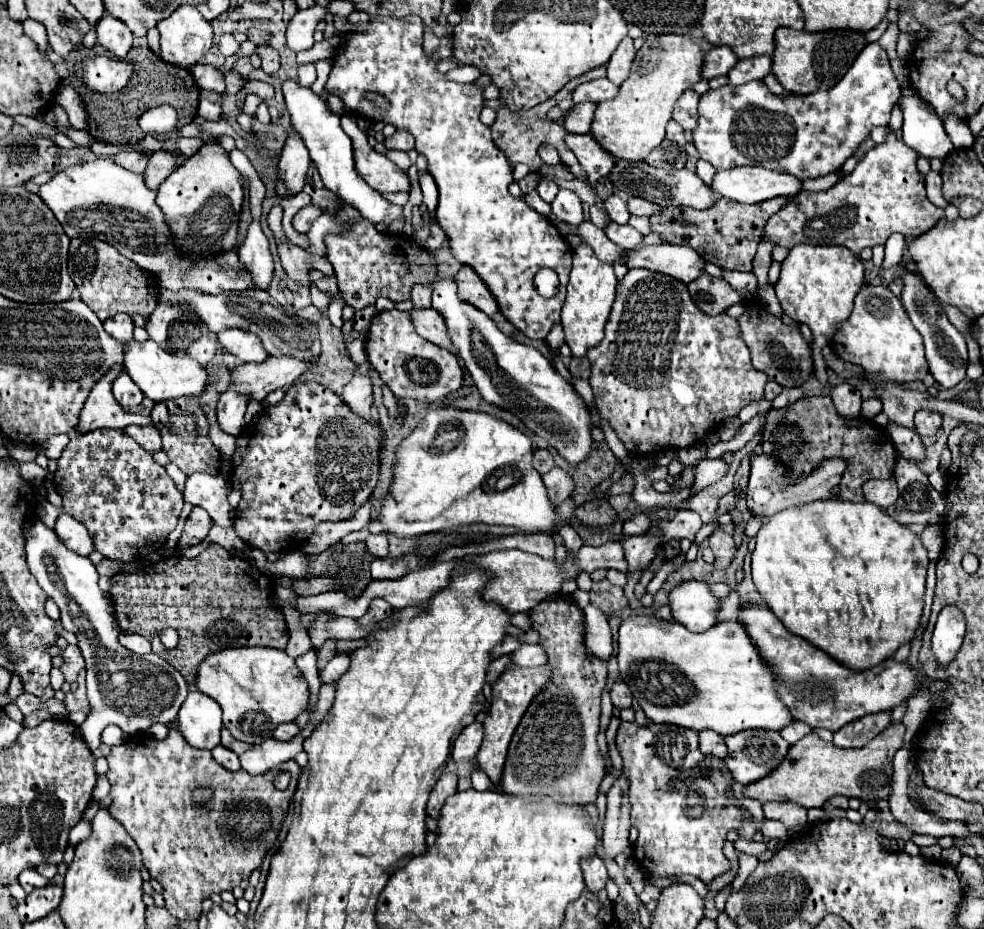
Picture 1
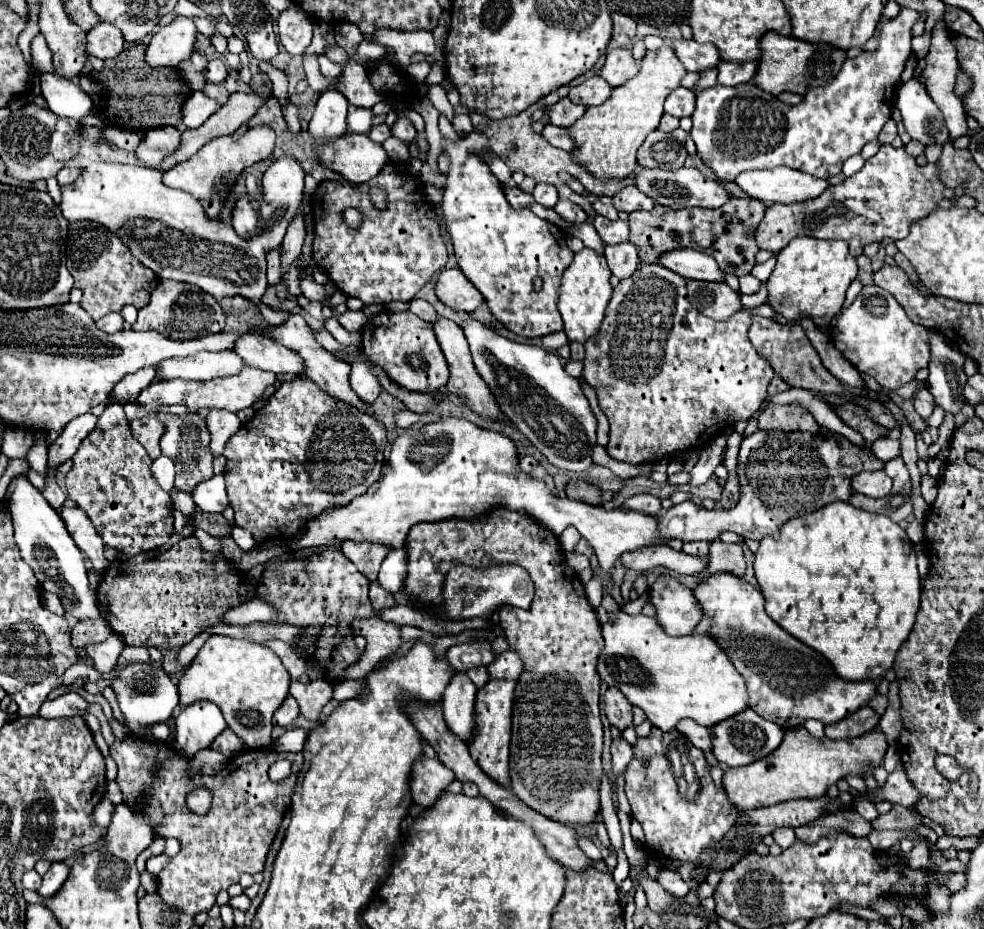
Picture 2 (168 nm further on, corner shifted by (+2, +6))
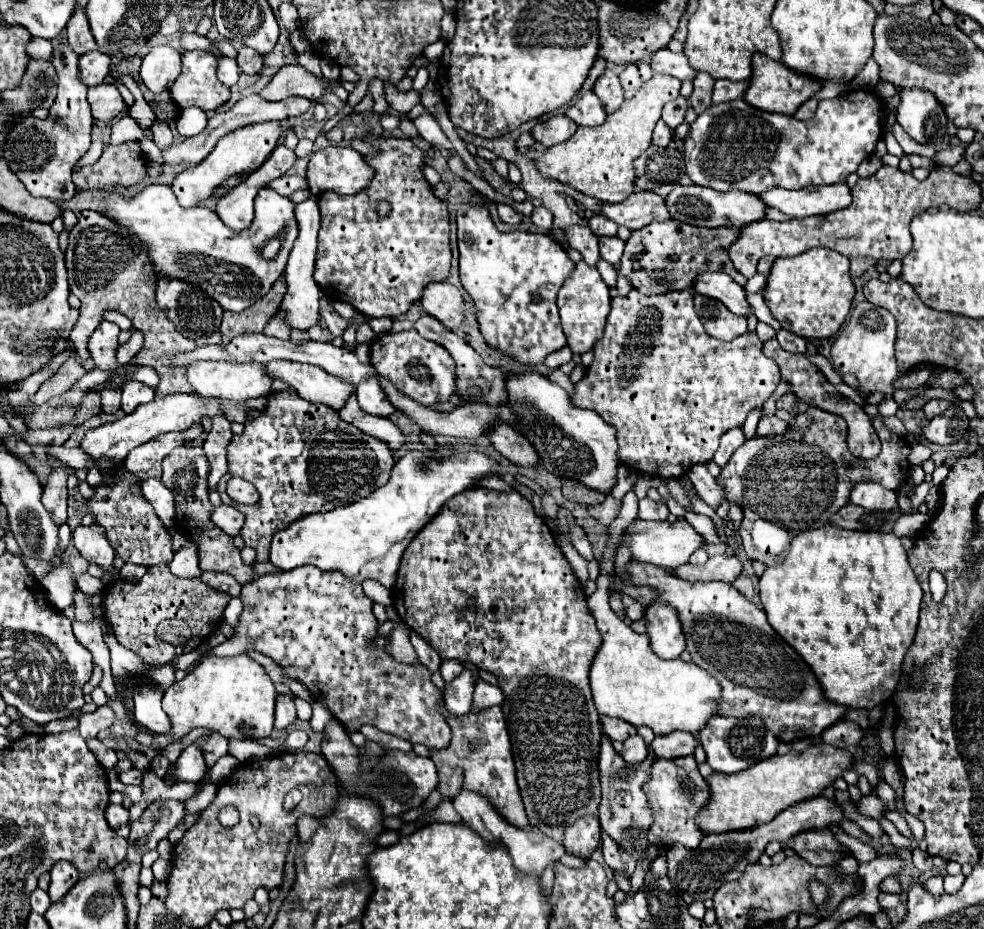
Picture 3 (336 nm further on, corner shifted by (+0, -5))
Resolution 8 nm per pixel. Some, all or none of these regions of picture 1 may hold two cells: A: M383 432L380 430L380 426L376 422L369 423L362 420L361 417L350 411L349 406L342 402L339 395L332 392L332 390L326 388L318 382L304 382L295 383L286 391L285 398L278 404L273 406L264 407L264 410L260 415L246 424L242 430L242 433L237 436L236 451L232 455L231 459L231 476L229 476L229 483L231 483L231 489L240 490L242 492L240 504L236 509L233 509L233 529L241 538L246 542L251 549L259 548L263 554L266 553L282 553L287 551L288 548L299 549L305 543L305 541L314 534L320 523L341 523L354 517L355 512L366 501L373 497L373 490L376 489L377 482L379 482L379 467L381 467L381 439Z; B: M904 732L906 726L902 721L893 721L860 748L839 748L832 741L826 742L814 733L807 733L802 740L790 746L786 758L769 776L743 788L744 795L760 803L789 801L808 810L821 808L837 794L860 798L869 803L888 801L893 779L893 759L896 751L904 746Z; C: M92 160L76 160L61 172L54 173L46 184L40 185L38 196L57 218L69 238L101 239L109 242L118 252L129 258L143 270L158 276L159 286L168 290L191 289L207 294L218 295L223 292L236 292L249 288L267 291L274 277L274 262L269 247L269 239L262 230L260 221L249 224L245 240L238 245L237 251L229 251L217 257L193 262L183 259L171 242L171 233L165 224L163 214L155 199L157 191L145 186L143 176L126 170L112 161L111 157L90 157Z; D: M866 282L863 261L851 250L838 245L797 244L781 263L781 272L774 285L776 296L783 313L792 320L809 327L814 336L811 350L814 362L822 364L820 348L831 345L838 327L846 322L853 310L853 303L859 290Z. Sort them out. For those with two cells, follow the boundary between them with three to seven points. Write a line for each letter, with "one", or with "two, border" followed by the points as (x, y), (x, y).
A: one
B: one
C: two, border (237, 251), (237, 258), (251, 276), (254, 286)
D: one

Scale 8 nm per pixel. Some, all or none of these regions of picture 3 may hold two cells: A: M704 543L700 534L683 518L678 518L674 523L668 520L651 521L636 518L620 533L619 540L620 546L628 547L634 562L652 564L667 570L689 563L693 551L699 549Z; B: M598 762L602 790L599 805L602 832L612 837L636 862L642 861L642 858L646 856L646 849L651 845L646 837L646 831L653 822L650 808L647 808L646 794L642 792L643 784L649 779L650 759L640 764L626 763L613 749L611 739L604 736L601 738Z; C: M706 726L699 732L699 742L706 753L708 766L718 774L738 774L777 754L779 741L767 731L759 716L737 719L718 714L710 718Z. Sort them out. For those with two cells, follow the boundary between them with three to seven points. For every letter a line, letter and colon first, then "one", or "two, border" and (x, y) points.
A: one
B: one
C: one

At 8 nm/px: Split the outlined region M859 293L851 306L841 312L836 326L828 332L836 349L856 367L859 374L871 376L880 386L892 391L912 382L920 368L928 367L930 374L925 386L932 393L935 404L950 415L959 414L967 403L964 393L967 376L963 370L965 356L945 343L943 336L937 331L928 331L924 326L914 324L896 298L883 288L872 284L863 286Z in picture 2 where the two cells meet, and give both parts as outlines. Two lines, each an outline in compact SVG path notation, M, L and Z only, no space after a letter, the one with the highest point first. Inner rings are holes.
M874 284L863 286L856 300L844 309L828 335L836 349L849 360L859 374L874 378L880 386L894 389L912 382L920 368L929 365L929 331L914 324L904 308L888 291Z
M935 330L929 331L929 347L930 374L925 386L944 412L959 414L967 403L964 393L967 376L963 370L965 356L945 343L943 336Z

